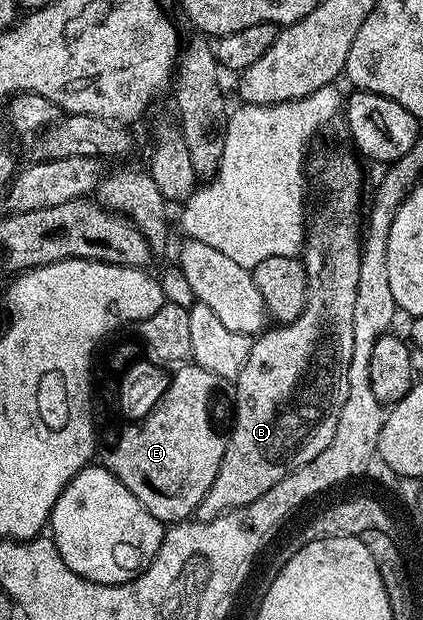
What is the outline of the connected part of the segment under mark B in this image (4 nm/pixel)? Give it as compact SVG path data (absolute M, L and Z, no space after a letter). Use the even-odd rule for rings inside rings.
M332 154L320 170L324 185L324 202L328 205L328 218L316 218L307 223L302 247L302 261L306 272L306 304L298 320L267 329L253 341L250 356L242 372L234 380L236 386L236 423L232 438L225 445L222 464L210 492L196 505L195 517L209 522L227 510L237 510L258 500L278 480L290 476L298 468L310 464L334 440L342 404L350 392L350 356L354 356L354 304L358 300L358 268L362 249L362 214L360 216L360 189L364 174L348 154Z

